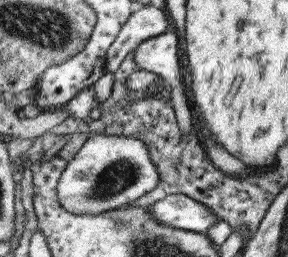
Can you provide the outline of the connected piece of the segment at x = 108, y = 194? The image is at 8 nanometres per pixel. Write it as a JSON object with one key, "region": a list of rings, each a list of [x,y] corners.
{"region":[[[92,133],[74,158],[68,161],[57,187],[60,205],[71,214],[93,216],[100,212],[118,209],[148,195],[160,185],[160,171],[154,165],[150,151],[142,139],[122,135]]]}

